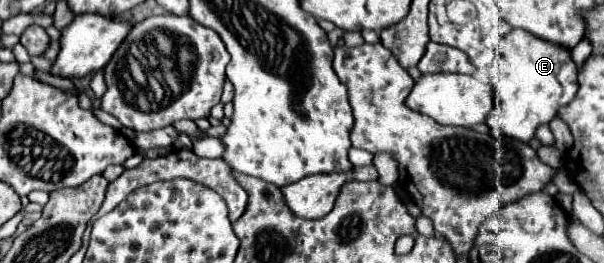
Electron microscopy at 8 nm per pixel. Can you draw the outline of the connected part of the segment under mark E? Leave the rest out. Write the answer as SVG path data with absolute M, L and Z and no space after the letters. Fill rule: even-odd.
M511 29L497 45L497 57L489 65L489 81L495 101L493 113L486 121L491 135L501 140L513 137L525 143L535 137L535 129L541 123L549 123L563 105L569 105L579 89L571 51L523 29Z

